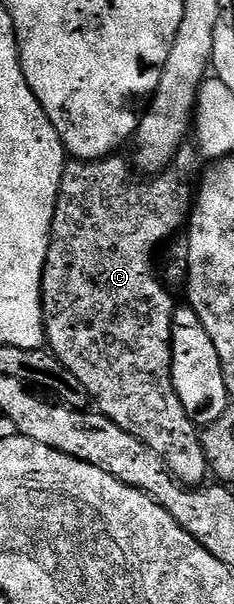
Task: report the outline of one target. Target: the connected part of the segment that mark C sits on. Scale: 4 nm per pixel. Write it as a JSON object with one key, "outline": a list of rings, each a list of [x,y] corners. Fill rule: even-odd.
{"outline":[[[115,153],[105,159],[87,159],[85,161],[70,161],[66,164],[66,173],[62,178],[62,191],[58,195],[58,205],[57,211],[54,214],[54,229],[51,232],[51,244],[50,253],[46,258],[46,269],[44,271],[44,277],[42,278],[42,306],[43,311],[46,314],[46,342],[48,344],[49,350],[53,353],[55,357],[61,361],[68,369],[72,369],[72,373],[76,373],[76,377],[80,377],[80,381],[84,381],[84,385],[88,389],[91,400],[96,404],[98,403],[97,410],[103,415],[107,415],[112,421],[116,421],[116,425],[120,425],[126,431],[135,435],[138,439],[144,441],[151,449],[156,453],[160,453],[160,457],[168,465],[170,472],[180,480],[181,483],[185,483],[187,487],[201,487],[207,482],[207,477],[211,474],[212,464],[206,459],[204,445],[202,444],[202,436],[200,434],[199,424],[194,422],[194,419],[190,414],[187,413],[184,405],[178,393],[176,391],[176,385],[172,381],[172,355],[173,355],[173,345],[174,345],[174,313],[176,310],[176,302],[174,303],[174,294],[178,291],[178,286],[185,284],[188,279],[188,260],[191,258],[191,244],[188,242],[187,236],[184,234],[182,236],[182,230],[184,232],[187,230],[188,224],[191,222],[191,216],[196,204],[196,184],[200,179],[200,171],[198,175],[198,163],[193,159],[192,156],[186,155],[187,153],[179,154],[178,158],[174,160],[172,166],[153,176],[153,177],[142,177],[142,180],[137,183],[134,180],[134,175],[136,176],[136,171],[133,166],[130,167],[121,158],[121,154]]]}

